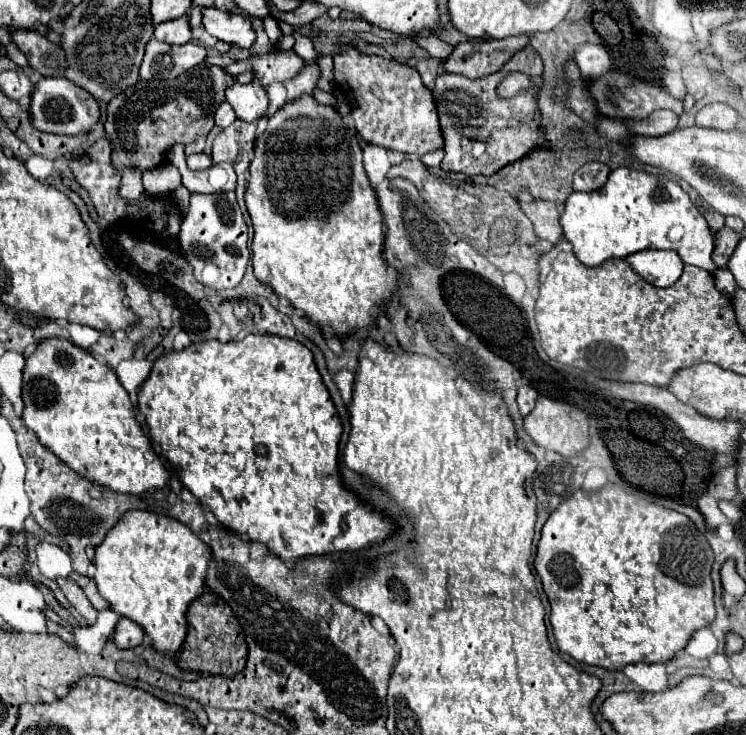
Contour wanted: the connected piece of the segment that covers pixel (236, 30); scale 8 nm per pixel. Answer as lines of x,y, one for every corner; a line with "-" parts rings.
216,7
204,9
202,11
202,23
206,27
206,31
214,37
218,37
224,43
236,45
240,49
250,49
256,41
256,33
252,29
252,23
248,17
238,15
238,13
230,13
230,11
222,11

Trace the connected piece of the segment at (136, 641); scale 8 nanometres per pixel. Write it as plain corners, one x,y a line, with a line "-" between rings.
120,617
116,623
116,631
114,631
114,643
120,649
132,649
136,645
140,645
144,639
144,631
130,619

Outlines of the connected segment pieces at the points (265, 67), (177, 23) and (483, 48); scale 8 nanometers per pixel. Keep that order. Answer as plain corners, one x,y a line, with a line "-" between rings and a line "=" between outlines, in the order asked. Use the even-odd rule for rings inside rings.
274,51
270,55
258,55
250,61
228,63
228,73
234,77
246,69
254,71
254,77
268,87
272,81
288,81
304,67
304,59
294,51
=
188,15
180,17
180,19
158,23
156,29
154,29
154,37
160,39
160,41
166,41
166,43
176,43
176,45
188,43
192,39
192,29
190,29
=
528,35
506,37
504,41
464,41
458,43
444,69
448,73
460,73
466,77
484,77
496,73
514,53
522,51
530,43

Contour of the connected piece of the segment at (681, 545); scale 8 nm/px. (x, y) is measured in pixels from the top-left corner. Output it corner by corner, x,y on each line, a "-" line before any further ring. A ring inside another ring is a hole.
608,483
600,491
576,491
550,513
534,567
552,605
550,623
558,649
576,661
620,671
630,663
666,663
674,659
694,631
714,621
712,563
714,553
706,537
686,515
632,497
632,493

